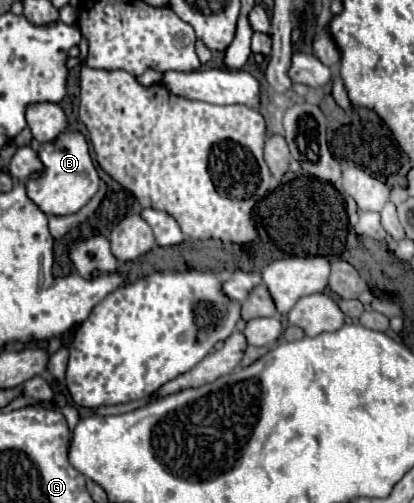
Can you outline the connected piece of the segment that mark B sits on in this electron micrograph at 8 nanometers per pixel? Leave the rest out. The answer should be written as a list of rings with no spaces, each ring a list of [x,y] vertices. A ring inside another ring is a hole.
[[[74,131],[60,133],[54,143],[42,145],[42,149],[38,151],[38,157],[46,165],[46,171],[40,177],[30,179],[26,183],[26,189],[28,189],[30,201],[48,217],[78,213],[98,191],[100,177],[94,167],[94,161],[90,159],[88,143],[80,133],[74,133]]]

